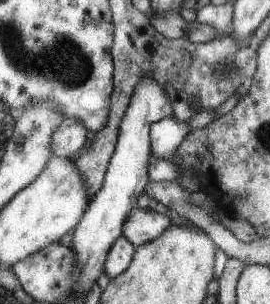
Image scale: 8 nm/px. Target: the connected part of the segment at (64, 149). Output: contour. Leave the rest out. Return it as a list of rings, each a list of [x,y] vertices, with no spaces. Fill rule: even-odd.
[[[65,118],[53,131],[50,155],[58,158],[71,158],[86,140],[86,127],[81,120]]]

